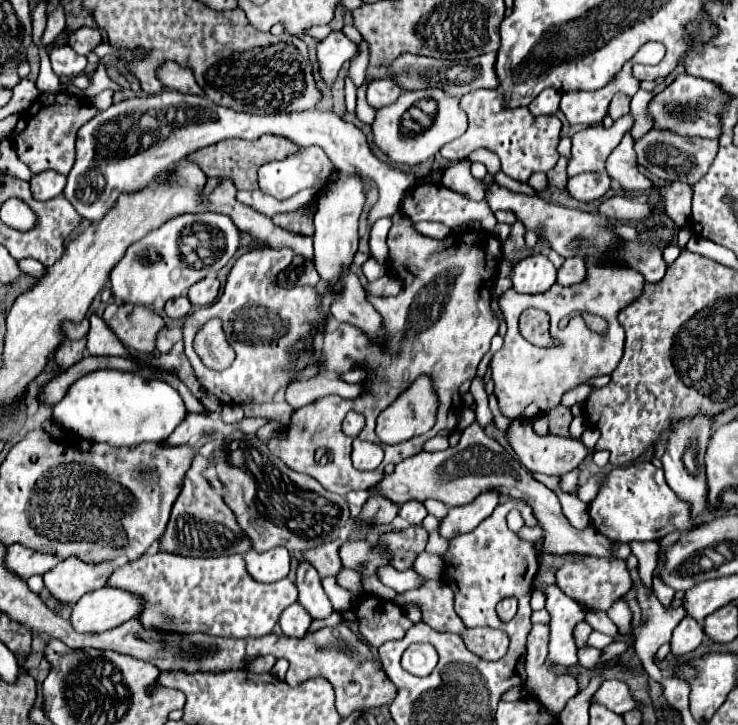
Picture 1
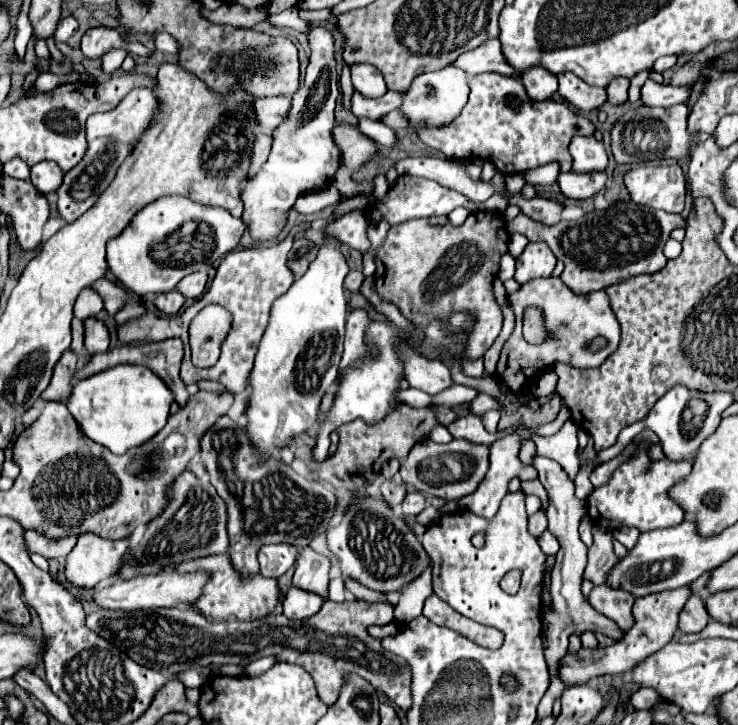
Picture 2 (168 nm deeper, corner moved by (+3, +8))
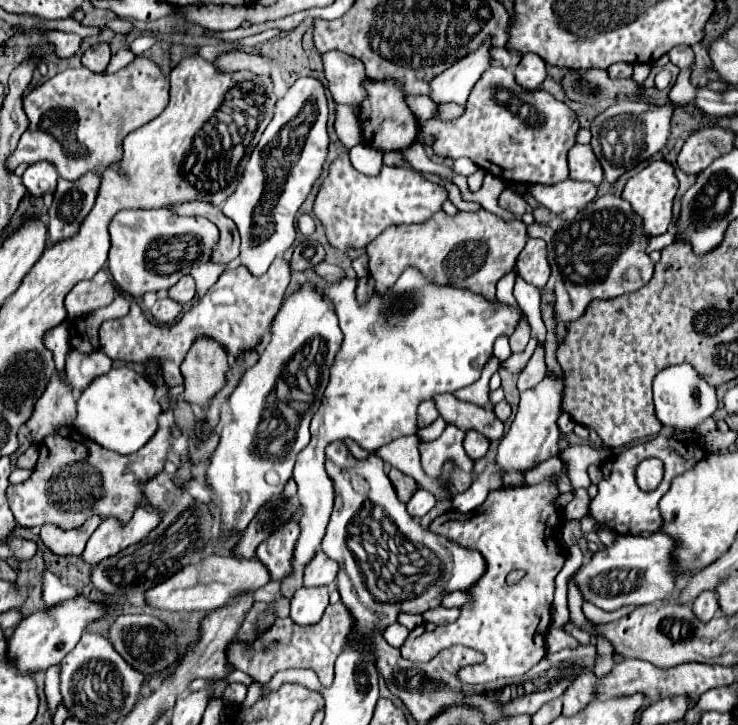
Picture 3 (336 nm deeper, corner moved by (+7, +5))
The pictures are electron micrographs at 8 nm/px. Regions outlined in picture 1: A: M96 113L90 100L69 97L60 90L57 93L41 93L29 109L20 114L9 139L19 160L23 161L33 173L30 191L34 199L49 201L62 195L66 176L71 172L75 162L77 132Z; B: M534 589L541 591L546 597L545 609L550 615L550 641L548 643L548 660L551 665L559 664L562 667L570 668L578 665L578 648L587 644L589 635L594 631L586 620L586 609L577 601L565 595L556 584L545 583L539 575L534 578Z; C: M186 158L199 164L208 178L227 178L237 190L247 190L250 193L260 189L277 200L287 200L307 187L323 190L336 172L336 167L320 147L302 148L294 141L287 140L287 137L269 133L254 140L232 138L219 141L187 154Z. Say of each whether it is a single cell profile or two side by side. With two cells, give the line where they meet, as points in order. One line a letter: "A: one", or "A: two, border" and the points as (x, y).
A: two, border (33, 175), (43, 170), (52, 169), (65, 176)
B: two, border (585, 620), (582, 620), (572, 630), (573, 639), (578, 647)
C: two, border (302, 148), (282, 159), (266, 162), (257, 171), (258, 188)

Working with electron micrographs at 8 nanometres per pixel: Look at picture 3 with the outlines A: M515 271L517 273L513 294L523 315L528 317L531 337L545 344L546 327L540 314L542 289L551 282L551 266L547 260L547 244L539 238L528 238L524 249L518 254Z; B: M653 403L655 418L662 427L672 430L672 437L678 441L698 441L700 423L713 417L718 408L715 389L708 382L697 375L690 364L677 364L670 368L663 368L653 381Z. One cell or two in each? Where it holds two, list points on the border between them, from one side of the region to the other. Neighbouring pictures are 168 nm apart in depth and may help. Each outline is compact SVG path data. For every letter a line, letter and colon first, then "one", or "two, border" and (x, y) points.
A: two, border (517, 277), (528, 283), (539, 289)
B: one

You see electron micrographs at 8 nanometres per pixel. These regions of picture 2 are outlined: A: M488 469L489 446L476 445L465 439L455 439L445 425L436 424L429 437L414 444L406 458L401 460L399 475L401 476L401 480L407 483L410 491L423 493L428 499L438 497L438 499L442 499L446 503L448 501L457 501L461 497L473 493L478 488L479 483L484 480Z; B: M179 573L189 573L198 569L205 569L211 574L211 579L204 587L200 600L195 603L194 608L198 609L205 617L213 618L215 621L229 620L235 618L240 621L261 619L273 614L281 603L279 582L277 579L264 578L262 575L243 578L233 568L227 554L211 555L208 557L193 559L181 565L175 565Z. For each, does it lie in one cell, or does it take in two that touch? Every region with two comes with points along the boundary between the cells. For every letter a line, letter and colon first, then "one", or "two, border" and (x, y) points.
A: two, border (427, 437), (439, 443), (451, 441), (454, 437)
B: one

